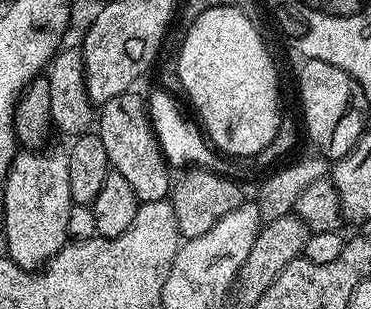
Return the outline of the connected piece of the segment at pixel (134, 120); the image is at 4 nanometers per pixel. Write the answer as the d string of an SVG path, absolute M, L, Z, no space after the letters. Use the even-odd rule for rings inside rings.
M121 93L105 101L96 113L96 132L100 143L104 143L104 151L108 151L111 170L124 175L139 202L164 201L172 193L171 170L150 125L147 102L136 94Z

